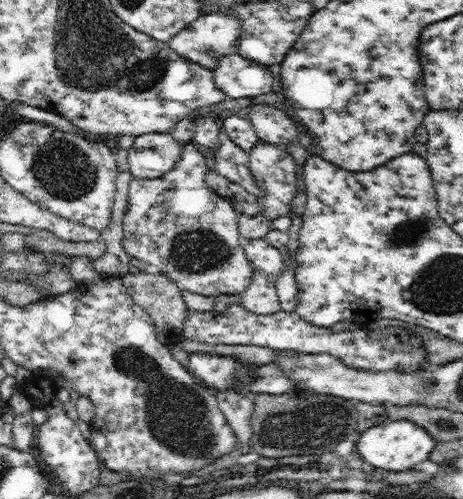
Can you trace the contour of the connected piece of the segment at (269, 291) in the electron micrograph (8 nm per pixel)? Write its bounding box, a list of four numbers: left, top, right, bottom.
[240,273,281,315]

